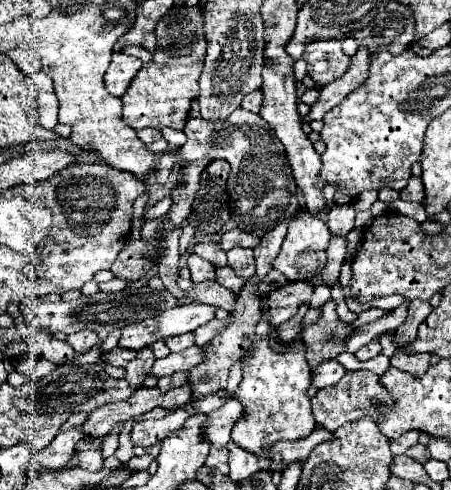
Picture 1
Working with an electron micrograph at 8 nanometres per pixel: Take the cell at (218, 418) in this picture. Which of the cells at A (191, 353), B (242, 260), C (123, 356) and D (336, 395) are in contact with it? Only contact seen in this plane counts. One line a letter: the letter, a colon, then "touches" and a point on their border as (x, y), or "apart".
A: apart
B: apart
C: apart
D: apart

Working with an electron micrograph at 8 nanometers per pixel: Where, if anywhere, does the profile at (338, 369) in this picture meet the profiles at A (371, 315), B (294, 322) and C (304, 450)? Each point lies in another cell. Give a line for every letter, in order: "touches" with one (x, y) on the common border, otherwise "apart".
A: apart
B: apart
C: apart

